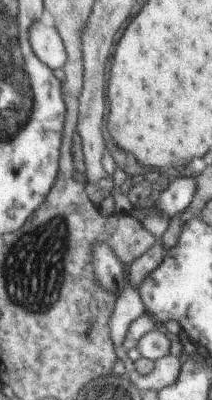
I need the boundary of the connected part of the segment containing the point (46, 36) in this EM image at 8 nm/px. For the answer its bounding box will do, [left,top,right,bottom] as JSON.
[28,20,66,71]

